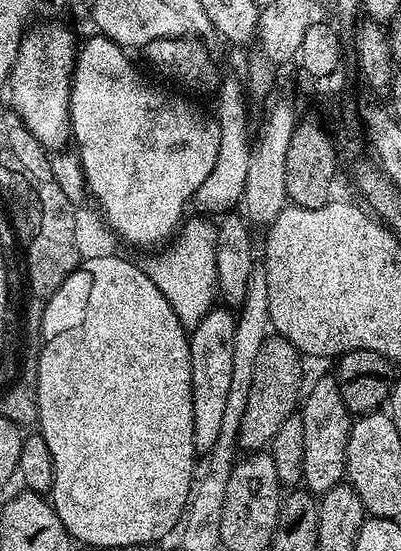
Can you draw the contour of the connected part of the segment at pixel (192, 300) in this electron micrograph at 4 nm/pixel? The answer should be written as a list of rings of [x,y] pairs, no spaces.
[[[204,215],[189,216],[181,224],[168,247],[172,249],[165,248],[160,251],[165,251],[165,253],[150,258],[142,265],[144,272],[150,275],[150,279],[154,279],[154,287],[158,287],[158,291],[162,291],[162,295],[166,295],[166,303],[170,303],[170,307],[174,307],[174,315],[178,315],[178,319],[189,331],[196,328],[199,321],[214,308],[214,302],[218,297],[215,269],[217,226],[210,222],[212,221]]]

